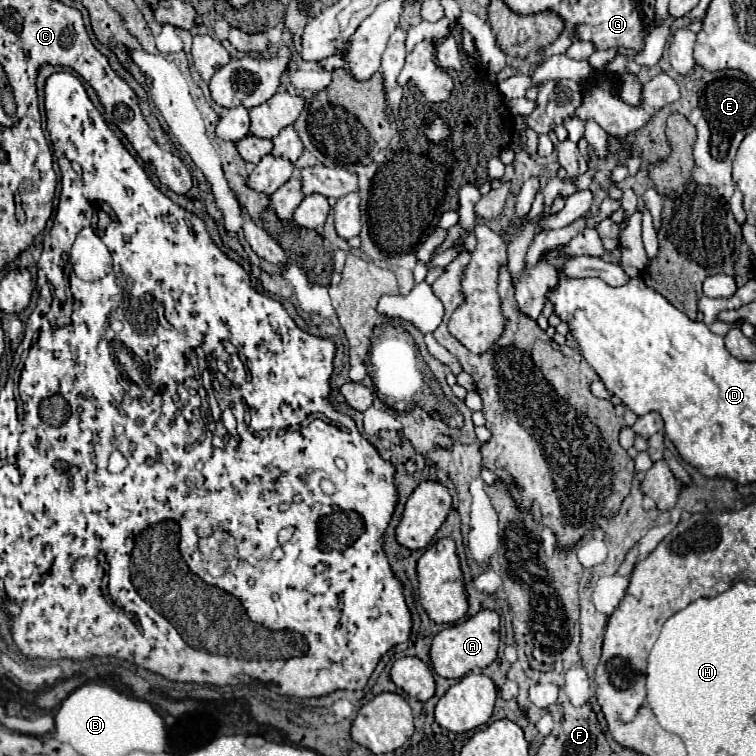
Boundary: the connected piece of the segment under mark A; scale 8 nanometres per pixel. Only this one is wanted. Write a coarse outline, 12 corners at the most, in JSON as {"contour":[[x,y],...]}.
{"contour":[[482,610],[434,636],[442,678],[462,678],[498,656],[500,616]]}

